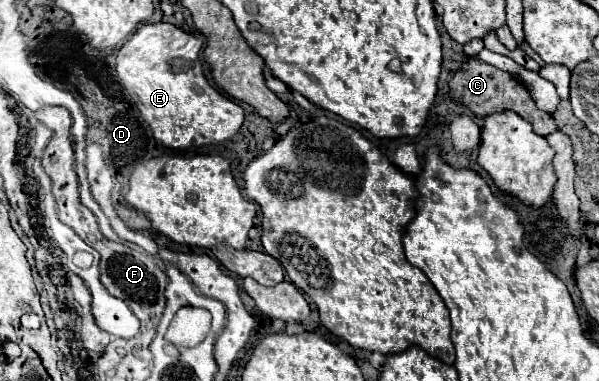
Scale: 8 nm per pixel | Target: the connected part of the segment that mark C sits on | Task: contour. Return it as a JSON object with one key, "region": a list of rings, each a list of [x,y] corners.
{"region":[[[468,58],[460,68],[458,72],[452,76],[450,80],[450,98],[460,104],[460,106],[466,106],[468,110],[472,110],[476,116],[484,118],[492,112],[504,112],[504,110],[512,110],[516,112],[520,118],[524,118],[526,122],[532,124],[534,132],[538,136],[548,136],[556,130],[556,124],[554,124],[554,118],[542,110],[536,108],[528,88],[516,80],[512,74],[504,72],[504,70],[498,70],[496,66],[490,66],[486,62],[482,62],[480,58]]]}

